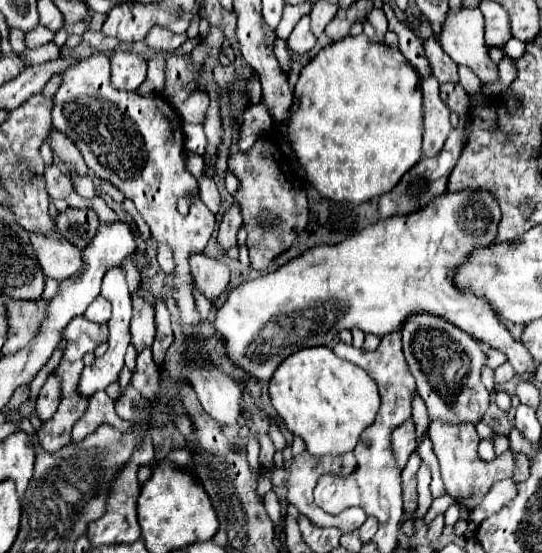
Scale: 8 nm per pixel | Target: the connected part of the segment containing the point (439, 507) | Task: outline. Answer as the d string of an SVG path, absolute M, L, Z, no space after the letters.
M446 494L446 496L442 496L442 498L436 498L434 502L432 502L432 506L430 506L430 510L426 512L426 516L422 518L422 522L424 524L430 524L432 522L432 518L436 518L438 514L444 514L446 512L446 508L452 504L454 500Z

